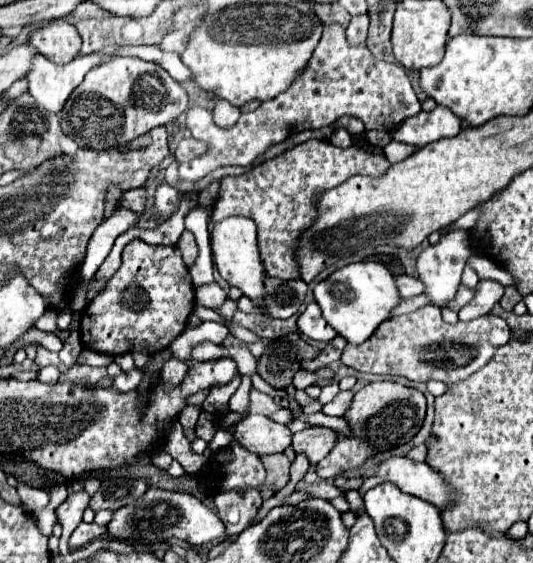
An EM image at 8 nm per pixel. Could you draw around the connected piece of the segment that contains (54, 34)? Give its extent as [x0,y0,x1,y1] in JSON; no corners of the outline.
[30,19,80,63]

